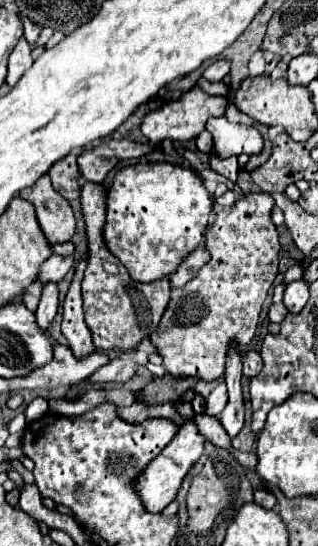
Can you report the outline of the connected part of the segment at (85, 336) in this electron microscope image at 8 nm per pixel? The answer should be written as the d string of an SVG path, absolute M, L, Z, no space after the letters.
M88 251L85 252L82 262L76 268L76 276L70 284L70 290L66 294L64 300L64 320L62 320L62 334L66 336L72 352L76 354L76 358L88 356L92 354L96 348L92 344L92 336L90 330L84 322L84 314L82 314L82 296L80 296L80 280L82 280L82 272L86 268L88 262Z

